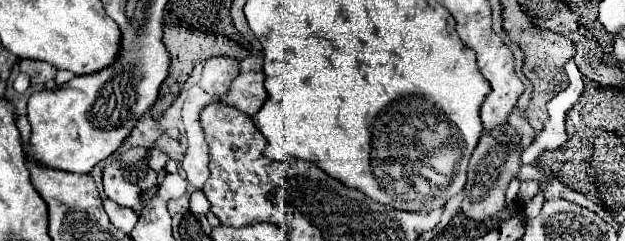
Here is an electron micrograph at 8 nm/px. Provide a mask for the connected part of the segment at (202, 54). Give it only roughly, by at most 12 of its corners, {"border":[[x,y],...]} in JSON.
{"border":[[165,24],[173,68],[213,56],[243,60],[247,50],[227,36]]}

